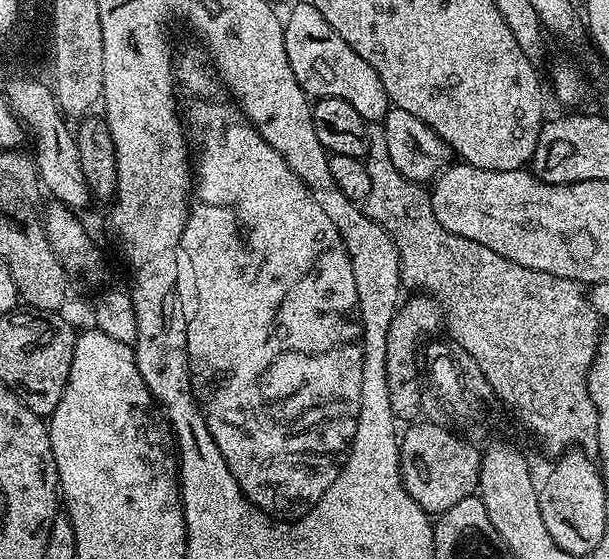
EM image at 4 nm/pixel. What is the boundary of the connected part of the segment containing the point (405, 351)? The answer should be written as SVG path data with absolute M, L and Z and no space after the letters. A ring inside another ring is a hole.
M413 295L409 302L402 304L387 327L387 355L385 374L387 375L387 399L391 399L394 418L405 423L412 422L423 409L420 395L423 392L423 373L419 368L419 350L422 348L424 333L433 333L443 325L443 310L429 295ZM402 417L402 418L401 418ZM413 417L413 418L412 418Z

